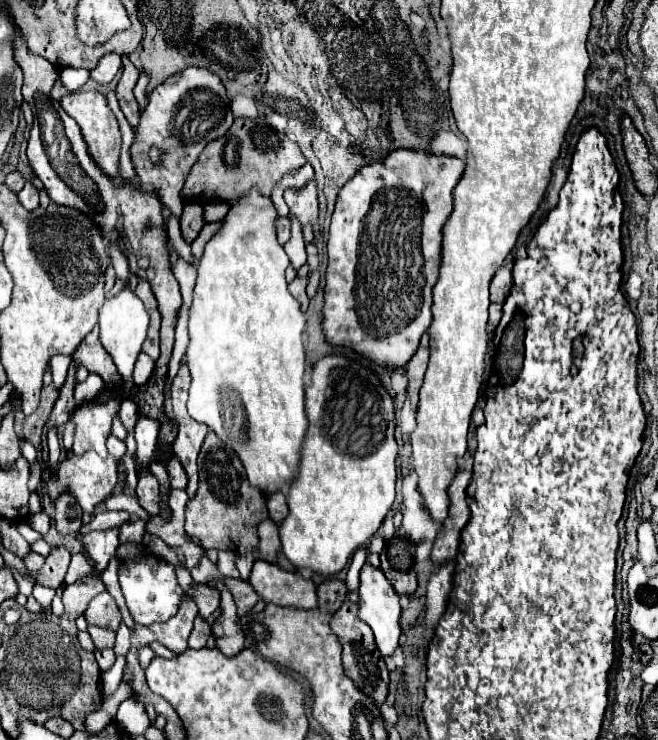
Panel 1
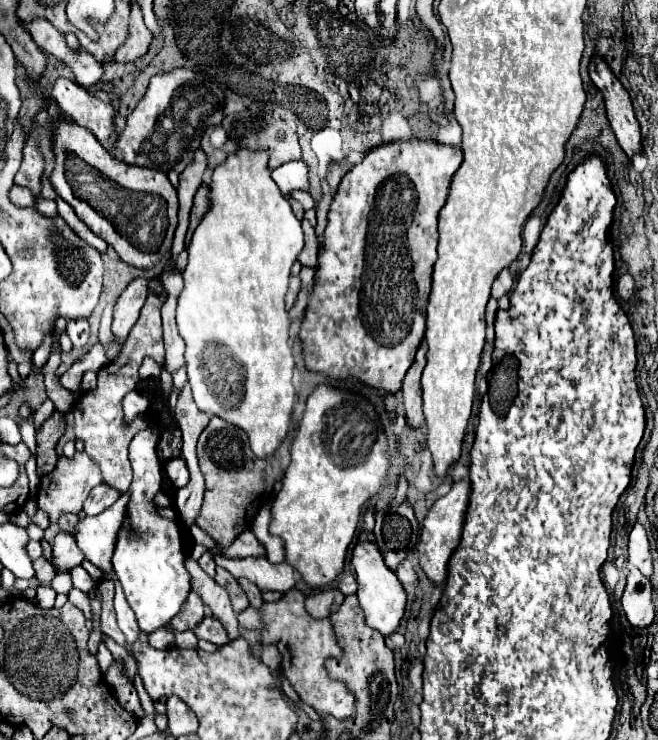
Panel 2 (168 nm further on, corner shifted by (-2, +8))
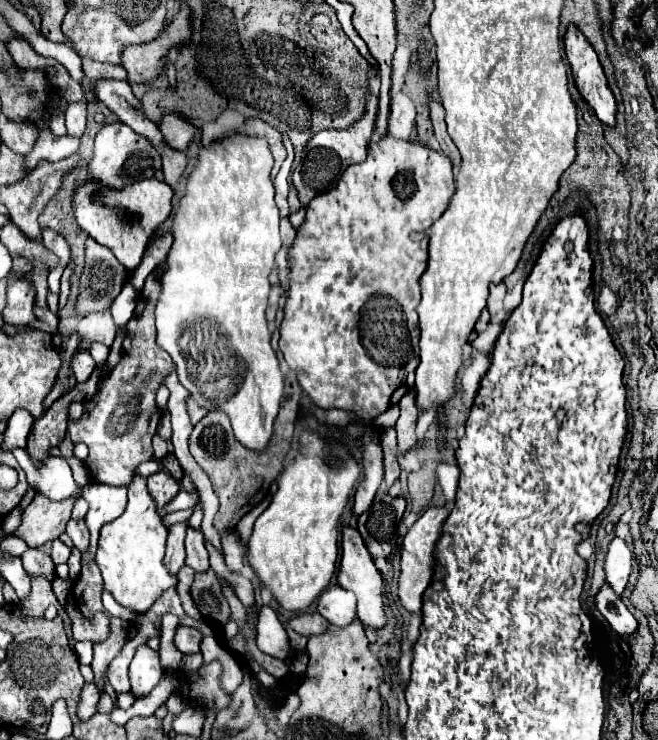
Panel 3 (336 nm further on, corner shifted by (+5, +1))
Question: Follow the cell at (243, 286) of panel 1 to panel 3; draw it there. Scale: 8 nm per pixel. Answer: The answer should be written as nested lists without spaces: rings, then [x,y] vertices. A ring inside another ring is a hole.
[[[231,134],[231,136],[225,136],[223,140],[215,140],[209,146],[199,148],[195,168],[191,170],[191,174],[187,178],[185,194],[179,202],[179,210],[173,216],[173,232],[171,232],[173,234],[173,246],[171,246],[171,252],[167,256],[167,268],[165,268],[165,272],[161,274],[161,280],[159,280],[161,282],[161,294],[159,294],[157,308],[155,308],[155,314],[157,314],[157,344],[177,364],[179,382],[191,392],[191,398],[197,400],[199,406],[203,406],[207,410],[213,410],[213,408],[225,410],[231,418],[235,438],[243,446],[253,448],[253,450],[265,448],[271,434],[273,434],[273,422],[275,422],[275,416],[279,412],[279,402],[281,402],[281,396],[283,396],[283,380],[285,380],[285,376],[279,368],[279,360],[277,360],[277,356],[275,356],[275,352],[269,344],[271,334],[269,334],[267,320],[265,320],[267,296],[269,296],[269,288],[271,288],[267,278],[269,278],[271,268],[275,266],[275,254],[281,248],[279,208],[273,200],[275,190],[273,190],[273,182],[271,182],[271,176],[269,176],[271,166],[273,166],[273,156],[269,152],[269,144],[267,144],[267,140],[261,140],[261,138],[251,138],[251,136],[245,136],[245,134]]]

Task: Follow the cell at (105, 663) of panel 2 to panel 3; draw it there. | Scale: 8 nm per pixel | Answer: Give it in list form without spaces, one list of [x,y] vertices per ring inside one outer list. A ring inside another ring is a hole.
[[[85,684],[81,690],[81,700],[77,706],[77,718],[81,722],[87,722],[91,716],[97,712],[97,702],[99,702],[99,690],[95,684]]]

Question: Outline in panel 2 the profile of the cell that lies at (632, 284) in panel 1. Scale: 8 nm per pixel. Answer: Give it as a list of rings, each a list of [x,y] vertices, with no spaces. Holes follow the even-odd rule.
[[[624,273],[620,275],[618,283],[616,283],[616,295],[622,299],[622,301],[628,301],[634,293],[634,277],[630,273]]]

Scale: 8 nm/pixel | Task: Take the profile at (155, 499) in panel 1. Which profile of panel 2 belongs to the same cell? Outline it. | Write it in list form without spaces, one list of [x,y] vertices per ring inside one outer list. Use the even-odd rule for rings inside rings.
[[[244,531],[242,535],[238,535],[238,539],[230,547],[218,545],[218,549],[226,557],[262,557],[264,555],[264,547],[260,545],[260,541],[254,537],[252,531]]]

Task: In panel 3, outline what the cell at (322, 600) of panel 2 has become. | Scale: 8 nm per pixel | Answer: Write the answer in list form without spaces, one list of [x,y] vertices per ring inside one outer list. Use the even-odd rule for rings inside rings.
[[[297,614],[295,618],[289,620],[289,628],[295,630],[301,636],[313,636],[313,634],[323,634],[325,628],[329,626],[329,622],[319,614]]]

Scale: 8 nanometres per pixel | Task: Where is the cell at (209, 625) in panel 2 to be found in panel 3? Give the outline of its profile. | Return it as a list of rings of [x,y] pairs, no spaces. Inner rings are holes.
[[[179,626],[175,632],[175,638],[173,638],[173,644],[181,654],[195,654],[195,652],[199,652],[201,638],[203,638],[201,632],[197,632],[195,628]]]

